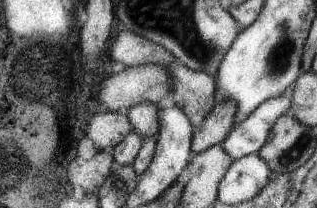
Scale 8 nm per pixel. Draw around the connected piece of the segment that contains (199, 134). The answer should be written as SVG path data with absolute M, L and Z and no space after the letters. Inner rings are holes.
M224 98L216 103L214 110L208 115L200 128L195 130L195 153L204 152L206 149L225 141L229 131L236 124L236 101Z

